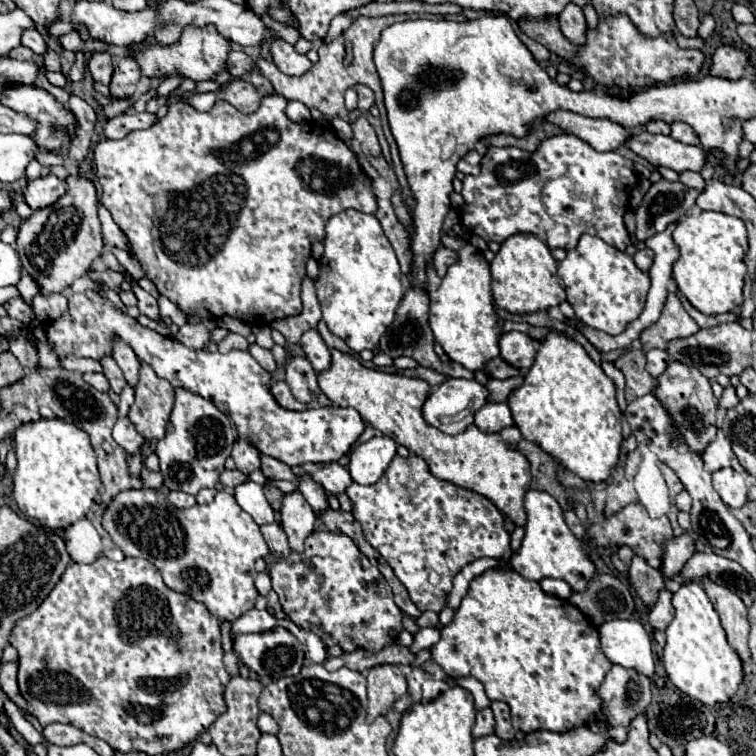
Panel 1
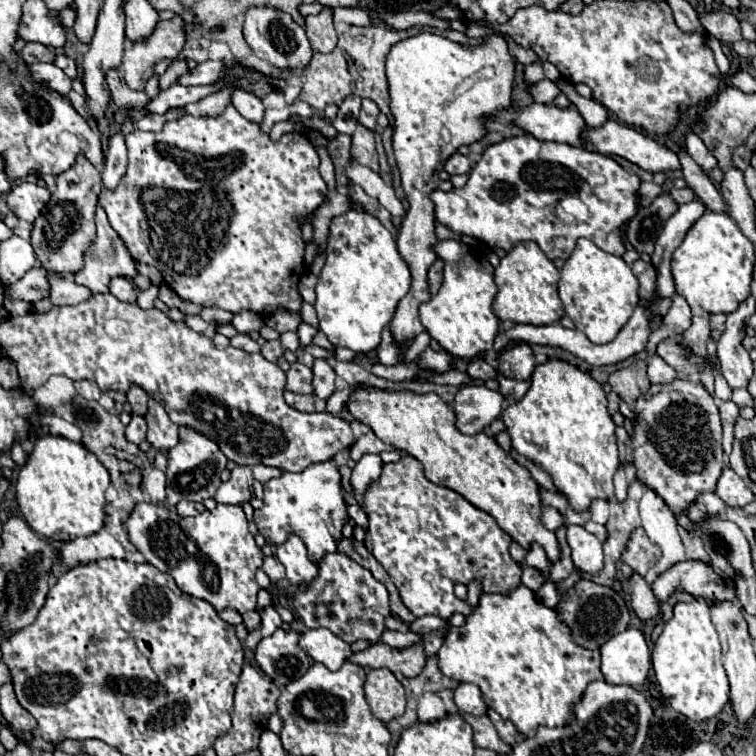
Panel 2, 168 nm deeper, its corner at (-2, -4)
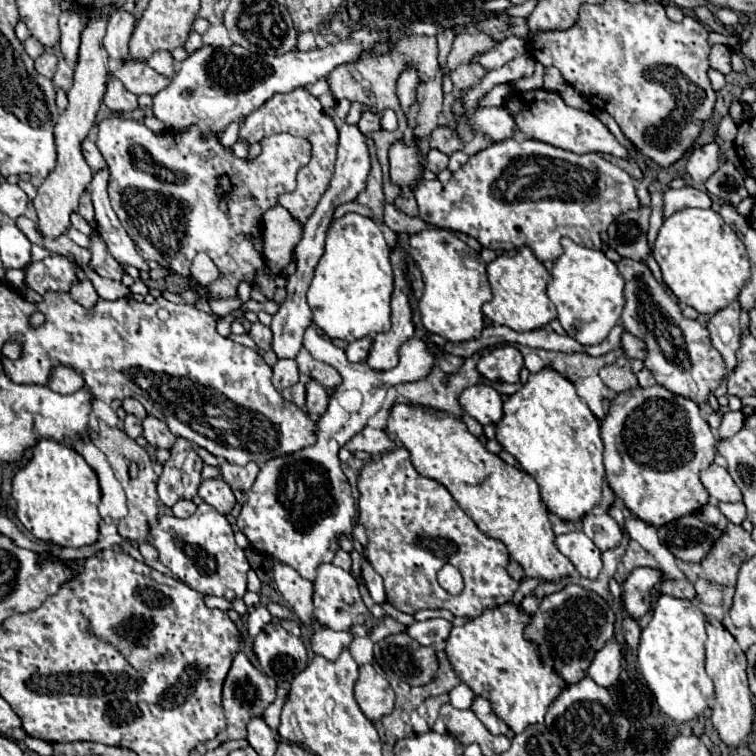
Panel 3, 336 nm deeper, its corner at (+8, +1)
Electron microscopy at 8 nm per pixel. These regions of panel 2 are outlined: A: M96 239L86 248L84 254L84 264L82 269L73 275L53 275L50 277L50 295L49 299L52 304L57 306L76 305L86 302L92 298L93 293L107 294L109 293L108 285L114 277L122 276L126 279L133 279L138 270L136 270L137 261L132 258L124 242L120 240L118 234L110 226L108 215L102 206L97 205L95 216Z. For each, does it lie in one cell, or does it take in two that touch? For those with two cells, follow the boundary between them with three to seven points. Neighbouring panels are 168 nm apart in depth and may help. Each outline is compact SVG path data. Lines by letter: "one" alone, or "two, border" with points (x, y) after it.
A: two, border (72, 275), (71, 277), (77, 283), (85, 285), (92, 293)

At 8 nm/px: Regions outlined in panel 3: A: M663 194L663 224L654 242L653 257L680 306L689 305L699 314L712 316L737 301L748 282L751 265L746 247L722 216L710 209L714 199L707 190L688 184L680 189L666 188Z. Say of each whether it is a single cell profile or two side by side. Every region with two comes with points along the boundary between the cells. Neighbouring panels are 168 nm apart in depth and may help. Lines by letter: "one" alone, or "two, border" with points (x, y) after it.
A: two, border (709, 208), (684, 208), (663, 220)

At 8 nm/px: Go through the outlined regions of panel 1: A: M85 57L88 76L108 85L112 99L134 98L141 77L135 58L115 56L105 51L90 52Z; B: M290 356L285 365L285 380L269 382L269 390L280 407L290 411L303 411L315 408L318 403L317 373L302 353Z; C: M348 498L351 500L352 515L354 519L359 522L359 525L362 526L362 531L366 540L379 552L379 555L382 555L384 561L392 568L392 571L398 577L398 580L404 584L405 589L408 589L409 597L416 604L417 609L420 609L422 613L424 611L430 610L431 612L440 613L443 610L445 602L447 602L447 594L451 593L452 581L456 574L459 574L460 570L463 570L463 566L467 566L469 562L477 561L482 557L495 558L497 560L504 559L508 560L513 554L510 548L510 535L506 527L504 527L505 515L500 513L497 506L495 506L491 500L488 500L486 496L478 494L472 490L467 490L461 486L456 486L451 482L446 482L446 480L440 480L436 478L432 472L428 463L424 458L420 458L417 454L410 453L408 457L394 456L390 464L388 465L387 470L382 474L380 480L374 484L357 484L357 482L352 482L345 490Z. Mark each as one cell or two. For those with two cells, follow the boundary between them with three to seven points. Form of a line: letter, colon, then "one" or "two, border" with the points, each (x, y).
A: two, border (113, 55), (112, 72), (108, 85)
B: two, border (285, 380), (291, 393), (299, 401), (310, 407)
C: one

